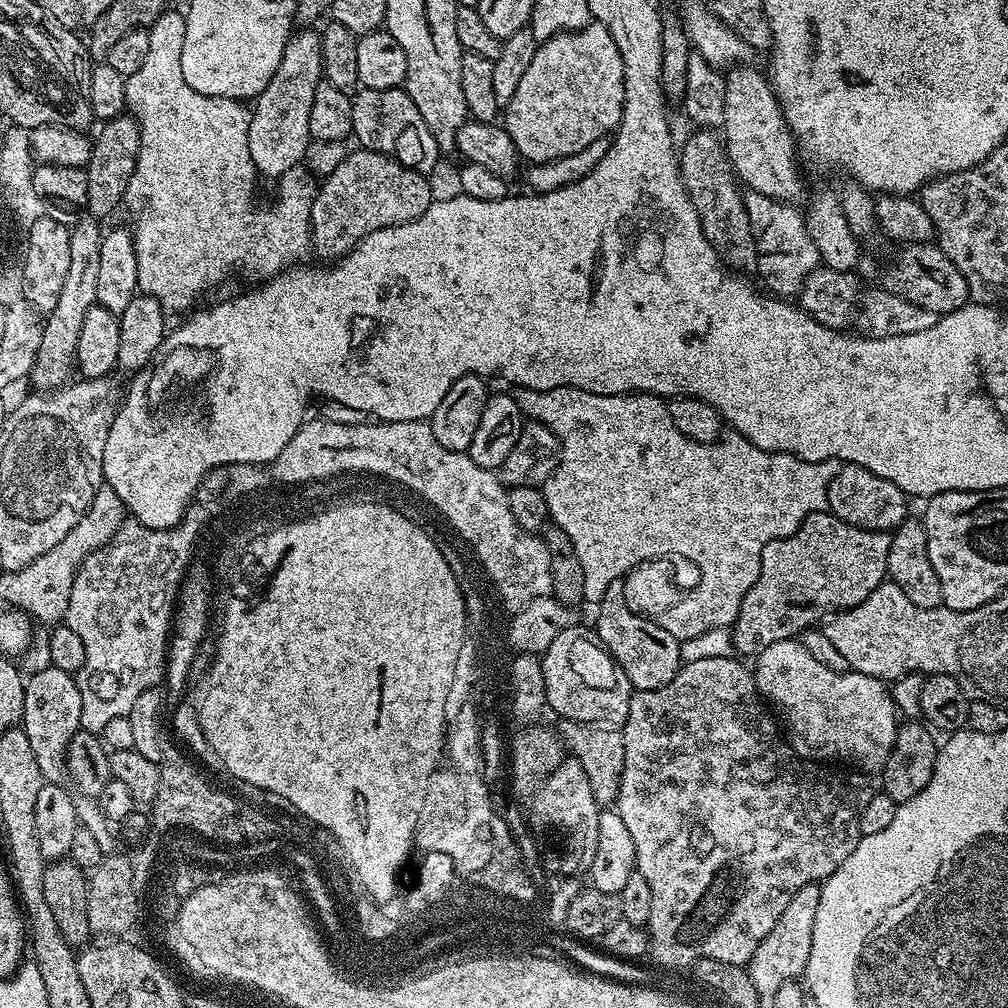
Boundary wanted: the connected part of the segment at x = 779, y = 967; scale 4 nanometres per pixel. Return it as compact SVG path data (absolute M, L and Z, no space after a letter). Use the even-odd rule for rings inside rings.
M820 884L802 886L794 898L790 898L786 910L774 922L774 930L758 942L758 950L748 959L746 965L750 978L754 981L754 990L758 990L758 998L761 1005L771 1005L774 994L786 982L799 981L804 975L804 968L810 962L810 946L814 946L814 914L818 910L818 898L820 897Z

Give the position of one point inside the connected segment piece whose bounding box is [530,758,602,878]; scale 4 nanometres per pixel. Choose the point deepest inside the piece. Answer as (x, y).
(565, 804)

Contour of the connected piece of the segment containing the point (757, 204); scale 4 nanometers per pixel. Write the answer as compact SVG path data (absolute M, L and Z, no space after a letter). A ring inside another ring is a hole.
M751 190L744 192L744 205L756 243L755 271L764 275L764 284L772 291L769 293L780 298L799 297L805 278L822 264L818 246L814 246L814 238L810 238L805 213L797 205L781 204Z

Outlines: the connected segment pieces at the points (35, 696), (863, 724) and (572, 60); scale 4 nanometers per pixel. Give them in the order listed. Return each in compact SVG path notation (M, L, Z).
M49 665L46 670L31 673L24 686L24 708L21 725L33 747L38 766L49 784L64 784L67 777L65 751L81 722L82 698L75 677Z
M796 638L766 646L755 657L754 675L761 697L784 711L801 742L825 756L820 758L853 764L856 767L853 769L864 774L883 769L886 758L890 758L898 727L896 703L885 681L851 670L830 670L830 666L818 662Z
M590 22L576 32L560 32L551 36L537 47L530 67L526 69L526 74L522 74L522 82L518 82L518 90L514 90L514 98L510 98L503 109L502 127L510 134L517 153L523 159L525 156L525 161L541 164L578 154L578 150L586 150L590 142L598 142L615 133L623 109L622 54L618 54L618 46L614 46L610 30L606 30L606 26Z

